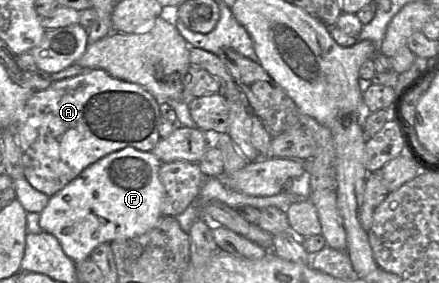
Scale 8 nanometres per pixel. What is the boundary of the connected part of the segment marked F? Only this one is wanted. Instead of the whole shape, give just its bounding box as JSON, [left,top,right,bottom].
[40,147,164,263]

